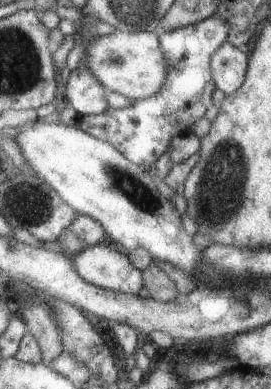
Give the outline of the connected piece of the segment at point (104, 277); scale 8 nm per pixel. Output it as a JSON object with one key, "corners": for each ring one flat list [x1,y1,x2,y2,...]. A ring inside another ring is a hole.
{"corners":[[56,240,53,242,40,243,42,243,42,248,68,258,72,262,76,273,79,273,79,276,84,279,84,281,92,285,115,292,134,295,136,295,137,291,143,286,141,271,137,270,136,267,129,262,126,254,124,255,118,250,112,250,107,244,96,244,92,247,85,247,76,253,69,254,61,248,61,245]]}

